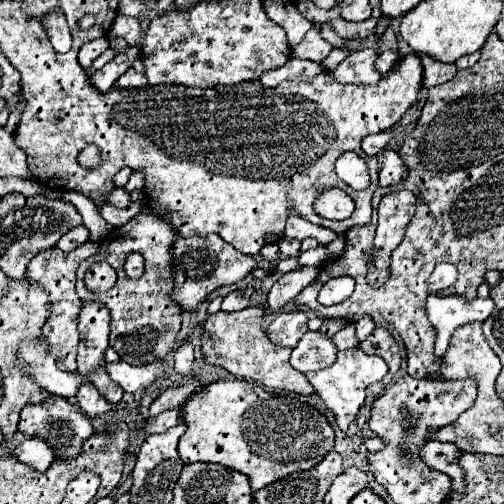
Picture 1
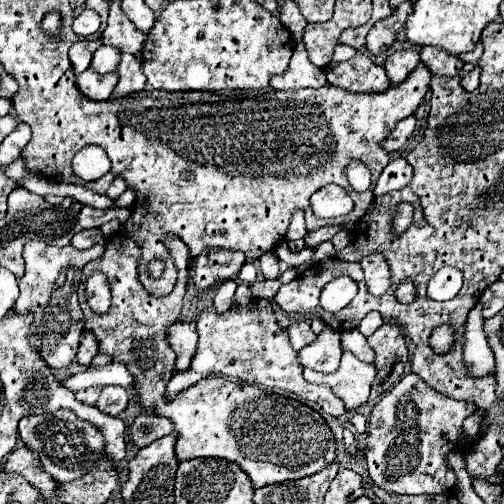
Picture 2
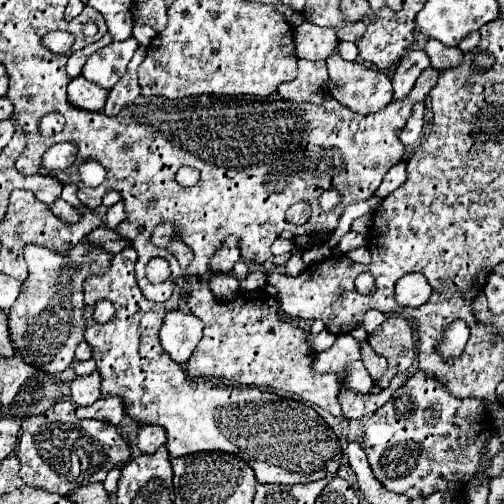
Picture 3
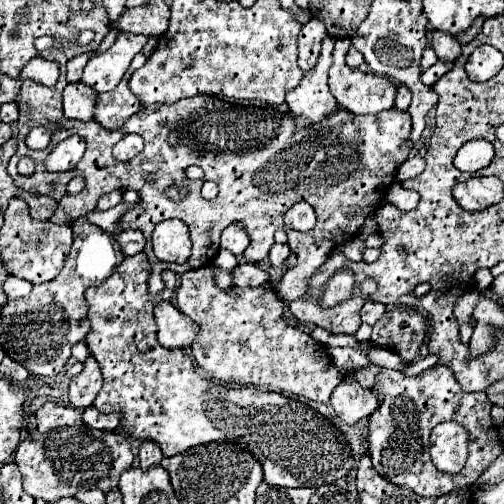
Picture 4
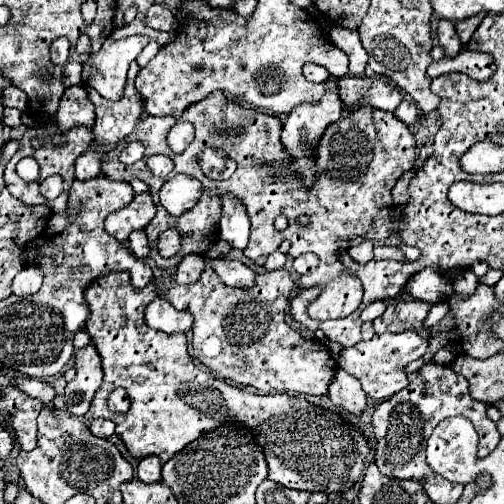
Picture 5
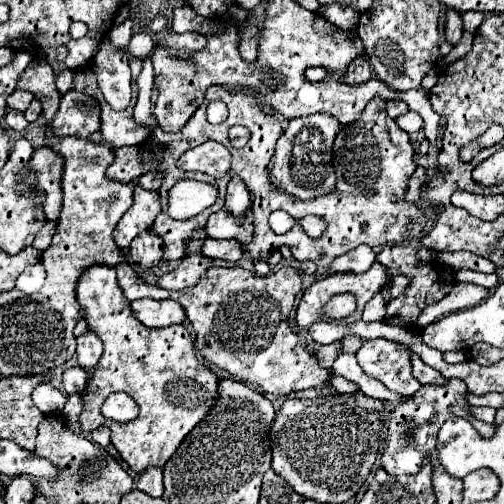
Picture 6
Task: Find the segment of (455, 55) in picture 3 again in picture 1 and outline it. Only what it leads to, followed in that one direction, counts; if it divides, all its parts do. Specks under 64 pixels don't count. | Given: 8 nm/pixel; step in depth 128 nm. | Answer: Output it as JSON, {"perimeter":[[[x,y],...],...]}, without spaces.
{"perimeter":[[[420,56],[422,66],[424,66],[424,78],[422,78],[422,86],[424,88],[432,88],[438,84],[444,84],[448,80],[454,78],[456,74],[456,66],[454,64],[444,64],[438,60],[432,60],[430,56]]]}

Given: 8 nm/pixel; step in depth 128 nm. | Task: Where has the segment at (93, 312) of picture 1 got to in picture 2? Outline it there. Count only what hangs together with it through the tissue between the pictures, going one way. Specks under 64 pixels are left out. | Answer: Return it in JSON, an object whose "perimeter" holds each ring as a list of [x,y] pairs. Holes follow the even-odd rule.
{"perimeter":[[[84,330],[82,340],[80,340],[78,358],[76,358],[76,360],[78,360],[78,364],[82,364],[82,366],[90,364],[90,362],[92,362],[92,358],[98,354],[98,350],[100,350],[100,344],[98,344],[96,336],[92,336],[92,332],[90,332],[90,330]],[[104,386],[102,394],[96,402],[96,408],[100,408],[100,412],[110,414],[110,416],[118,416],[128,404],[128,392],[120,386]]]}

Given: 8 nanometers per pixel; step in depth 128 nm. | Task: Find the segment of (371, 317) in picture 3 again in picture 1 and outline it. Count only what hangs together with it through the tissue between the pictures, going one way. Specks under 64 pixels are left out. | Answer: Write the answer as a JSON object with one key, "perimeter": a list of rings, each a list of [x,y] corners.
{"perimeter":[[[362,318],[354,326],[356,326],[356,338],[358,338],[358,342],[364,342],[372,334],[372,330],[374,330],[374,320],[372,318]]]}

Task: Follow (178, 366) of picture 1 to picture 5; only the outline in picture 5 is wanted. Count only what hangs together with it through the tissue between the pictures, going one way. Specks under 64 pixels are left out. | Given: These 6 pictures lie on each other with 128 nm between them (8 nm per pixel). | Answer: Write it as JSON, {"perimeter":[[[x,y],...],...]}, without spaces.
{"perimeter":[[[156,298],[146,308],[146,324],[164,334],[188,334],[192,328],[192,316],[188,312],[176,310],[168,300]]]}

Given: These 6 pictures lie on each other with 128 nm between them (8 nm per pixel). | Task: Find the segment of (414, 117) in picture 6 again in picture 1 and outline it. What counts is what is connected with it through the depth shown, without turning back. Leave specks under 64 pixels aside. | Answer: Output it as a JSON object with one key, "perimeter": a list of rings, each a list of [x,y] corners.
{"perimeter":[[[386,50],[386,52],[378,54],[378,58],[376,58],[376,70],[378,70],[382,76],[388,74],[390,68],[394,66],[394,62],[398,62],[398,58],[400,58],[400,54],[398,54],[398,52],[392,52],[392,50]]]}

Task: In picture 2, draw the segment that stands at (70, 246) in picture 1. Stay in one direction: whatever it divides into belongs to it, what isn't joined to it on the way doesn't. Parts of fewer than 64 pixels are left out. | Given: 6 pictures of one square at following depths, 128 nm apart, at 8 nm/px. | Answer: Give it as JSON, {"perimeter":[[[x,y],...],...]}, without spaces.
{"perimeter":[[[90,228],[90,230],[78,232],[78,234],[72,238],[70,246],[78,248],[78,250],[86,250],[86,248],[90,248],[90,246],[94,246],[94,244],[100,244],[100,242],[104,242],[100,230],[98,230],[98,228]]]}

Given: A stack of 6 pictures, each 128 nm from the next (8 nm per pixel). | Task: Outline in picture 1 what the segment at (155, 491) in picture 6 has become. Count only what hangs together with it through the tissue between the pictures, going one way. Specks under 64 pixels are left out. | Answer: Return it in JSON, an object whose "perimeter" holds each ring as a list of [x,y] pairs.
{"perimeter":[[[182,406],[166,410],[166,412],[162,412],[156,418],[148,418],[148,422],[144,424],[144,428],[146,428],[148,434],[158,434],[158,432],[164,432],[164,430],[176,426],[178,422],[182,422]]]}

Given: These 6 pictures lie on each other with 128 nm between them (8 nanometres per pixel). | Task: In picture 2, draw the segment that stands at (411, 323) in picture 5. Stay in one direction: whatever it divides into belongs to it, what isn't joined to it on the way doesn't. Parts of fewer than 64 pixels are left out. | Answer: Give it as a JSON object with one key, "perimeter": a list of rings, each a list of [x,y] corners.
{"perimeter":[[[382,324],[372,336],[368,336],[368,344],[376,352],[374,364],[378,368],[378,376],[372,388],[380,394],[388,392],[400,380],[408,360],[402,330],[396,324]]]}

